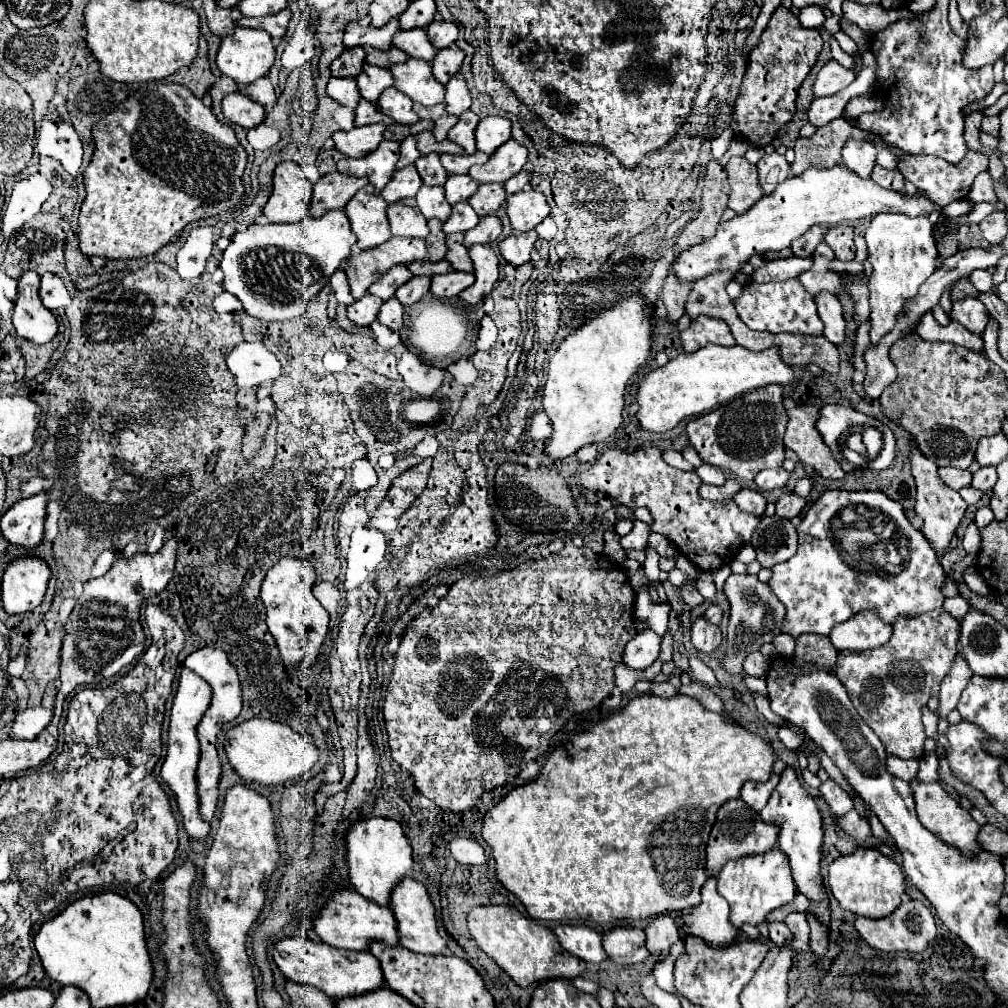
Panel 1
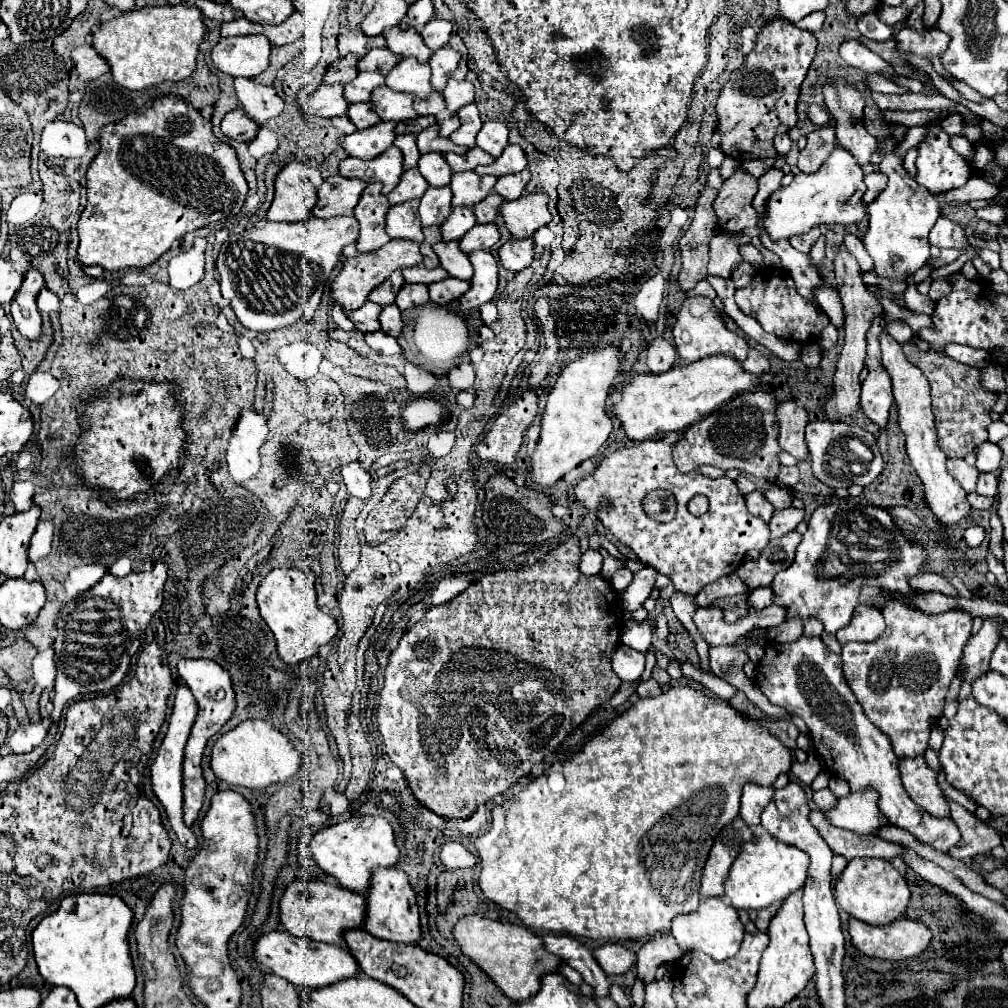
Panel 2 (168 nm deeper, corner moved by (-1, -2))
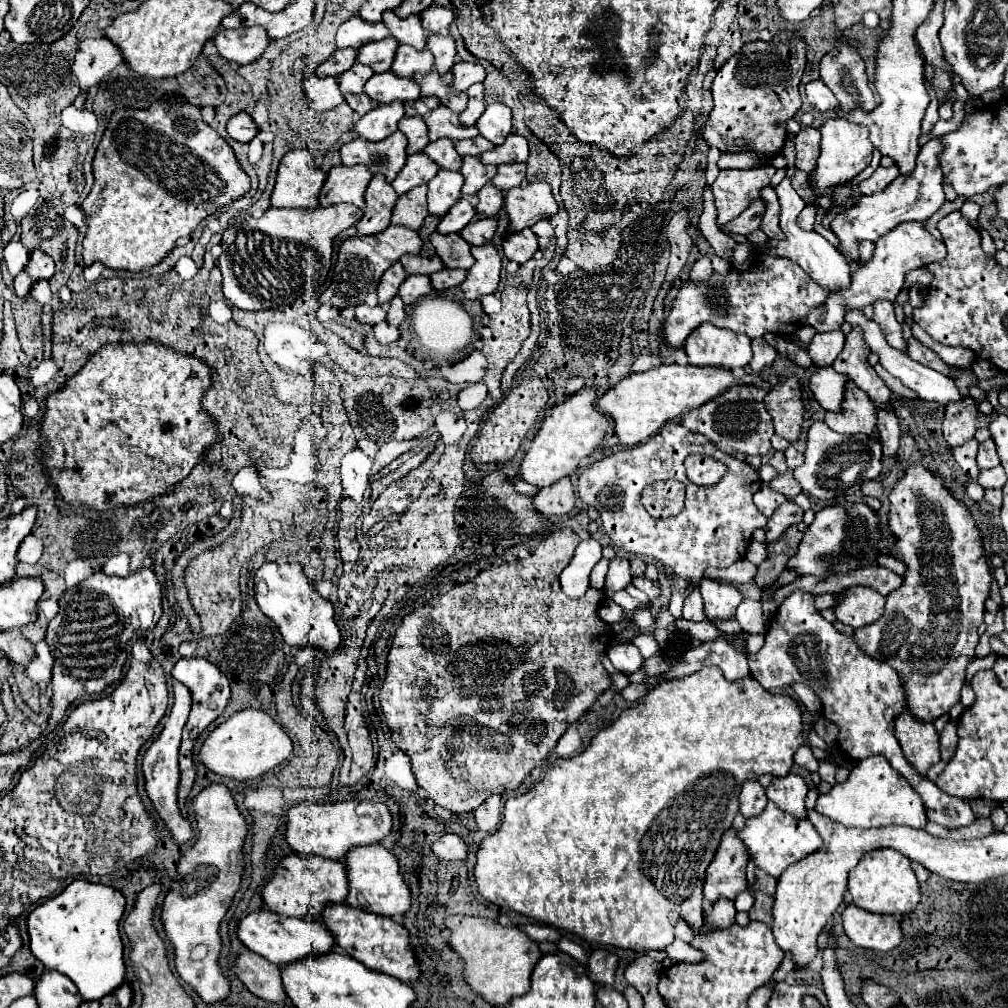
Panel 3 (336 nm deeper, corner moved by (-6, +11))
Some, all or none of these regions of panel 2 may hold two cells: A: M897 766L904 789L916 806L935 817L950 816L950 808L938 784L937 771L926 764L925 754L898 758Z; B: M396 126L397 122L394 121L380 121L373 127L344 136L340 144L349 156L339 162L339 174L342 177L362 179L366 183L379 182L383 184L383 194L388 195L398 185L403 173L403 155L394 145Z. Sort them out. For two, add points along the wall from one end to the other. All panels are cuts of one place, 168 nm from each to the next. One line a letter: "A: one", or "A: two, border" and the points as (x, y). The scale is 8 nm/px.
A: one
B: two, border (393, 144), (372, 158), (349, 156)

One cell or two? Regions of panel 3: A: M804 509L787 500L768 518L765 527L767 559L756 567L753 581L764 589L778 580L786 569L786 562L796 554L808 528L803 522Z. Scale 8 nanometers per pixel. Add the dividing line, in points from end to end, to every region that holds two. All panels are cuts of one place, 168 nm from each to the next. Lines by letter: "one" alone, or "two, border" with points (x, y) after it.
A: two, border (802, 521), (794, 523), (777, 539), (768, 543)

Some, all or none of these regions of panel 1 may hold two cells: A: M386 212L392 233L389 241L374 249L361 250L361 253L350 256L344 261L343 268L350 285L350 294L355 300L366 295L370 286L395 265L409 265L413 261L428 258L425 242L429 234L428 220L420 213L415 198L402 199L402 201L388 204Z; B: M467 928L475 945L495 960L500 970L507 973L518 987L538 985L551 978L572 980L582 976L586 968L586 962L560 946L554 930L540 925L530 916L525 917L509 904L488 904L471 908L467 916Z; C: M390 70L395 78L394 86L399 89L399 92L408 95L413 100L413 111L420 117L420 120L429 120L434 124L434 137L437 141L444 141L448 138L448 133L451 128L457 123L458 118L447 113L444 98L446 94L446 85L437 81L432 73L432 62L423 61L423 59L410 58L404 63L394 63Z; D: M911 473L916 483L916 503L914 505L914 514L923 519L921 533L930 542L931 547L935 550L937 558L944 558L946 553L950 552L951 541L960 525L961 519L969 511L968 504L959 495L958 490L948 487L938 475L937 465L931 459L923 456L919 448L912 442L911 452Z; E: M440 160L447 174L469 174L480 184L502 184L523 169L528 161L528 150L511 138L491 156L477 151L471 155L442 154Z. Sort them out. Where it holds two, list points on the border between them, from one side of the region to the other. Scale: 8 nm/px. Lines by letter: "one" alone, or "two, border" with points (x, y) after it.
A: two, border (392, 236), (419, 237), (424, 239)
B: one
C: two, border (414, 102), (425, 105), (432, 105), (438, 102), (443, 103)
D: one
E: two, border (489, 156), (485, 162), (474, 164), (468, 170), (468, 173)

